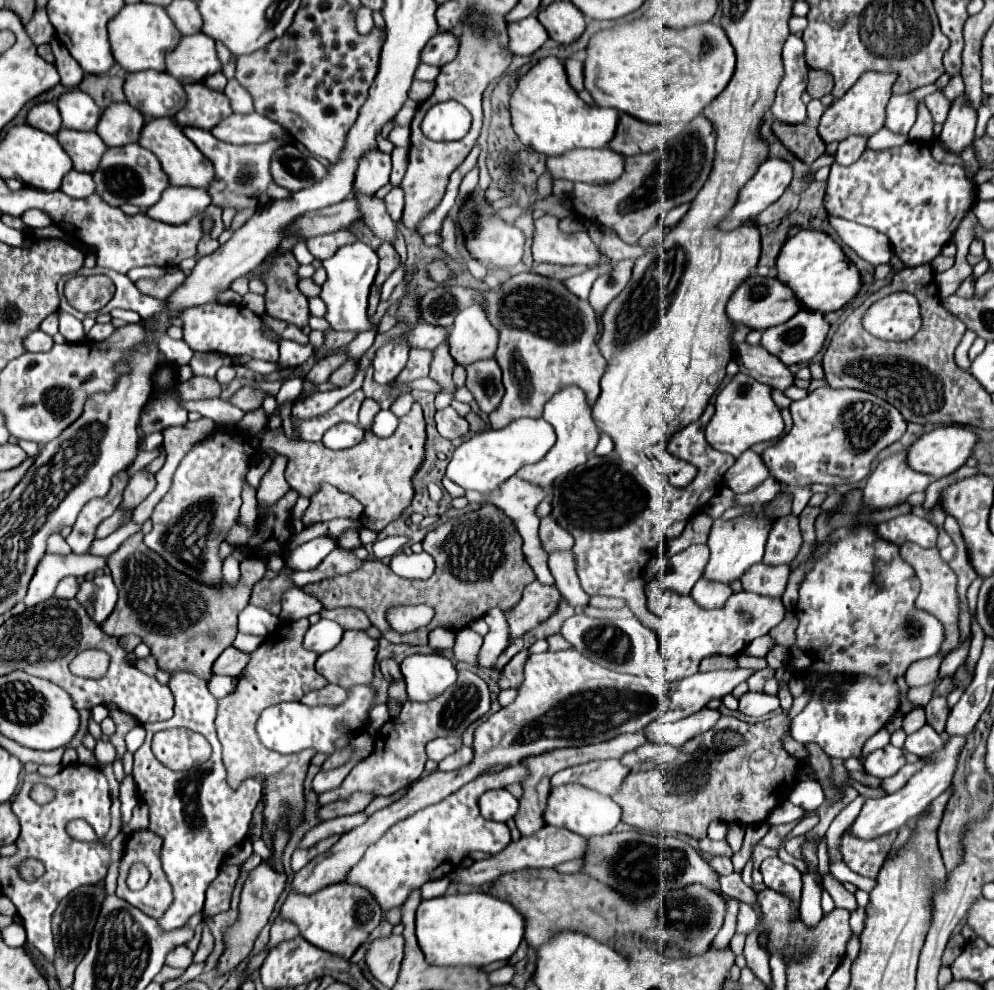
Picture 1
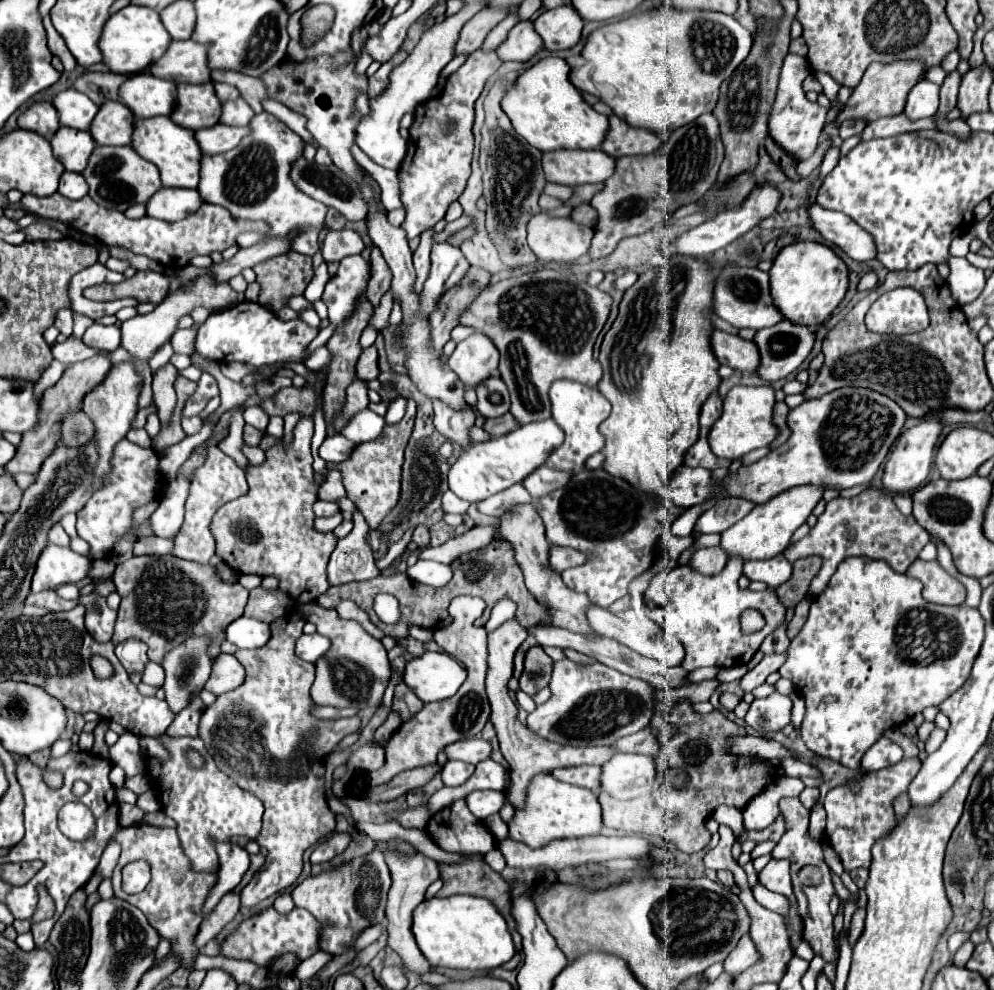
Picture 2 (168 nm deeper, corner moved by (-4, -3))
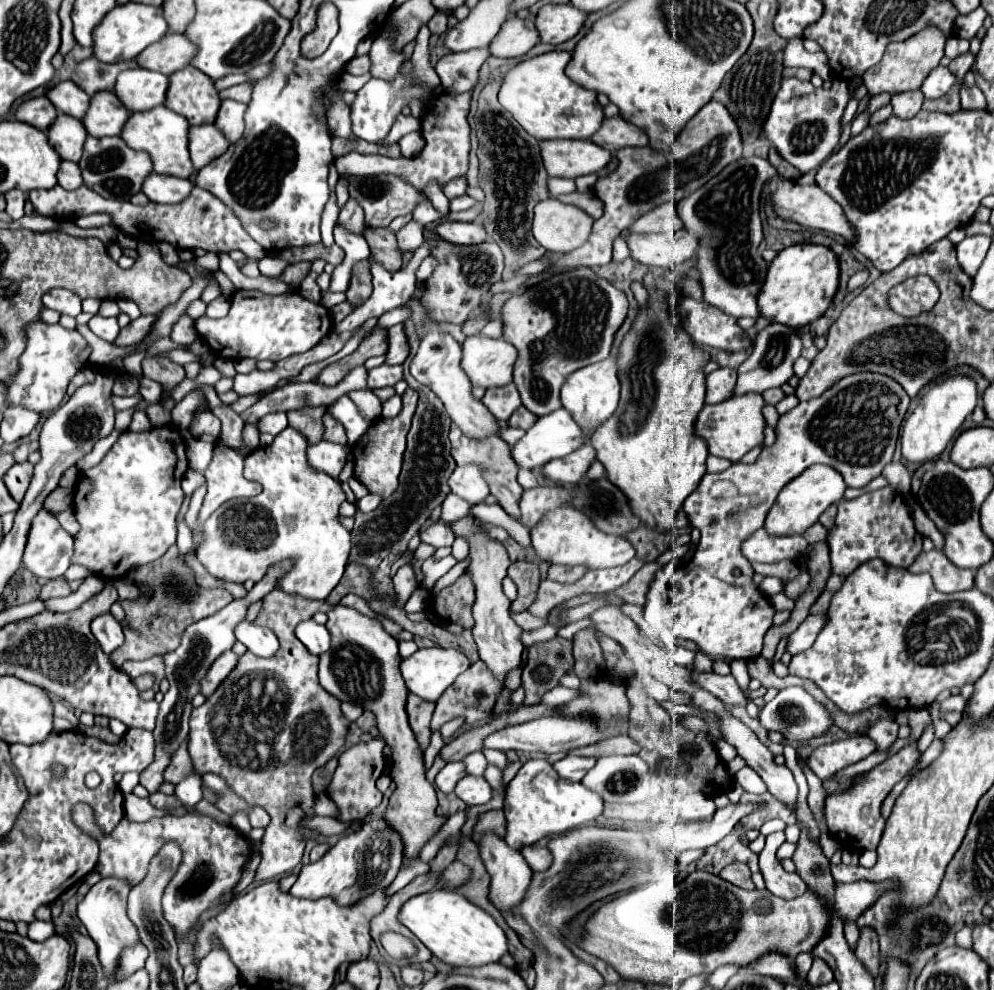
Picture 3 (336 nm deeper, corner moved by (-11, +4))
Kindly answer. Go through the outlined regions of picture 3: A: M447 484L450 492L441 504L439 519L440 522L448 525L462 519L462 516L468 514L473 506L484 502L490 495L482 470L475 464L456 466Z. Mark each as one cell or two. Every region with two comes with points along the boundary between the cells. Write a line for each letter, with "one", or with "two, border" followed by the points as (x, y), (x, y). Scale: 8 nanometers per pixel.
A: two, border (449, 492), (456, 494), (472, 507)

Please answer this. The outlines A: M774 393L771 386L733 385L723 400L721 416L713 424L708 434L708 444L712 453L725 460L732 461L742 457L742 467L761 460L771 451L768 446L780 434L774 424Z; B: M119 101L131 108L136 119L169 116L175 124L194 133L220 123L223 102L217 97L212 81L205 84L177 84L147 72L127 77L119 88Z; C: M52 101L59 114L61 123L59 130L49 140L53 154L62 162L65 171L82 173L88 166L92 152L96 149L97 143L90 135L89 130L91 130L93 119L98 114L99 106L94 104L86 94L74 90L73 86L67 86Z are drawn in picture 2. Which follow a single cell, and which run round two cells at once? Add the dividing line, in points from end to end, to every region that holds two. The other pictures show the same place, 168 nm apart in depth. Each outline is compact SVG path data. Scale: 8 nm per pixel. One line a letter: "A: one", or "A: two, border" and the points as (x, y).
A: two, border (767, 447), (751, 449), (740, 456)
B: two, border (177, 85), (175, 105), (171, 115)
C: two, border (61, 126), (75, 128), (88, 131)

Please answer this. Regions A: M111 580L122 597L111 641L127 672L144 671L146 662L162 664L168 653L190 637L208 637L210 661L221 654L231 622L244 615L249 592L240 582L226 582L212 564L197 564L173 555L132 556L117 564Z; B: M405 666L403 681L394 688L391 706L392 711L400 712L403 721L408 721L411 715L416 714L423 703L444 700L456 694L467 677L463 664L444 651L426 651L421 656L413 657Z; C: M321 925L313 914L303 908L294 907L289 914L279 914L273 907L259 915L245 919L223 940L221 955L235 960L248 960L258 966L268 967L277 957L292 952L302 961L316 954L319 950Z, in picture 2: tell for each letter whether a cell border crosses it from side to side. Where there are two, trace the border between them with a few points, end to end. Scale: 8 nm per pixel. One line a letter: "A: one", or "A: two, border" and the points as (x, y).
A: two, border (115, 645), (129, 638), (141, 639), (148, 648), (146, 654), (149, 660)
B: two, border (402, 681), (406, 683), (422, 703)
C: one

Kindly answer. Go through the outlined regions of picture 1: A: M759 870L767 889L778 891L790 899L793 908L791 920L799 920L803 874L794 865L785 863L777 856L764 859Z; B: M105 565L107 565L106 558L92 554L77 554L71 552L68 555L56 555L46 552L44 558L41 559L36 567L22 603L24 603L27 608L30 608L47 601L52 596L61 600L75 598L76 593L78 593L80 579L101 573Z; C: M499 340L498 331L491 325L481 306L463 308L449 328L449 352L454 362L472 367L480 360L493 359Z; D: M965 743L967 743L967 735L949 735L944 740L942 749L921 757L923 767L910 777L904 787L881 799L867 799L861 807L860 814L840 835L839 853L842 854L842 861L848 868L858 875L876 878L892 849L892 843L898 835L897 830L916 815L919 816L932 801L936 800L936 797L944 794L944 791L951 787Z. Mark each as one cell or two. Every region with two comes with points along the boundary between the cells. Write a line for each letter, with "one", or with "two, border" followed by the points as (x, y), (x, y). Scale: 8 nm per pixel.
A: one
B: two, border (79, 579), (70, 575), (65, 576), (55, 587), (53, 595)
C: one
D: two, border (848, 829), (850, 833), (860, 839), (873, 838), (879, 834), (896, 830)

